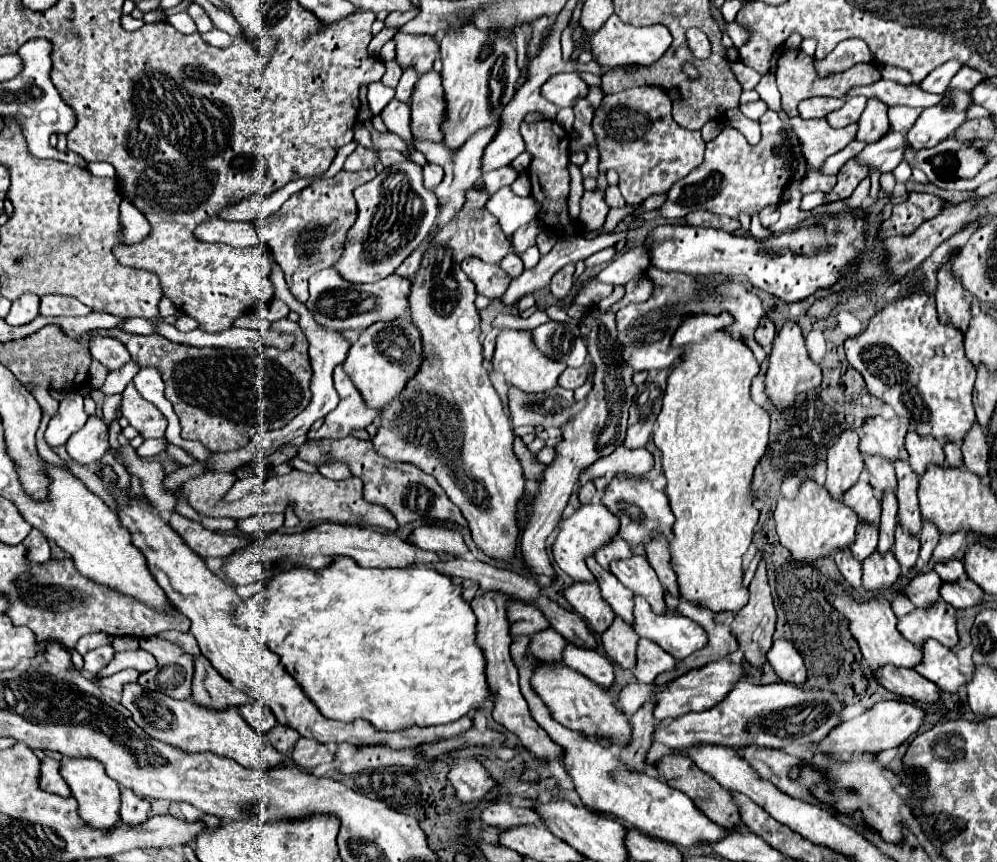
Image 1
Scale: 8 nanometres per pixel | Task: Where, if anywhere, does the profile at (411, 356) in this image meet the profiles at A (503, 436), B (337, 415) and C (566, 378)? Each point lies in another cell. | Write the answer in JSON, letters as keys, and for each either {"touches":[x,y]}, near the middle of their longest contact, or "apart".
{"A":{"touches":[419,365]},"B":{"touches":[359,390]},"C":"apart"}

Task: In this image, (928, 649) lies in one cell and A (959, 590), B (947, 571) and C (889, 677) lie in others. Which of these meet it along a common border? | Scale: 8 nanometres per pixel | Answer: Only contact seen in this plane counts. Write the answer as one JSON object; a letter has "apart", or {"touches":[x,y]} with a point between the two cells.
{"A":"apart","B":"apart","C":{"touches":[927,678]}}

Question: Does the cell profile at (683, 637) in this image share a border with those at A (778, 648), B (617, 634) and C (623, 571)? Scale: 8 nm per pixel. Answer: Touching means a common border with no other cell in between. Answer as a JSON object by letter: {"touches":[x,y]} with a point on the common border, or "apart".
{"A":"apart","B":{"touches":[635,630]},"C":{"touches":[649,604]}}

